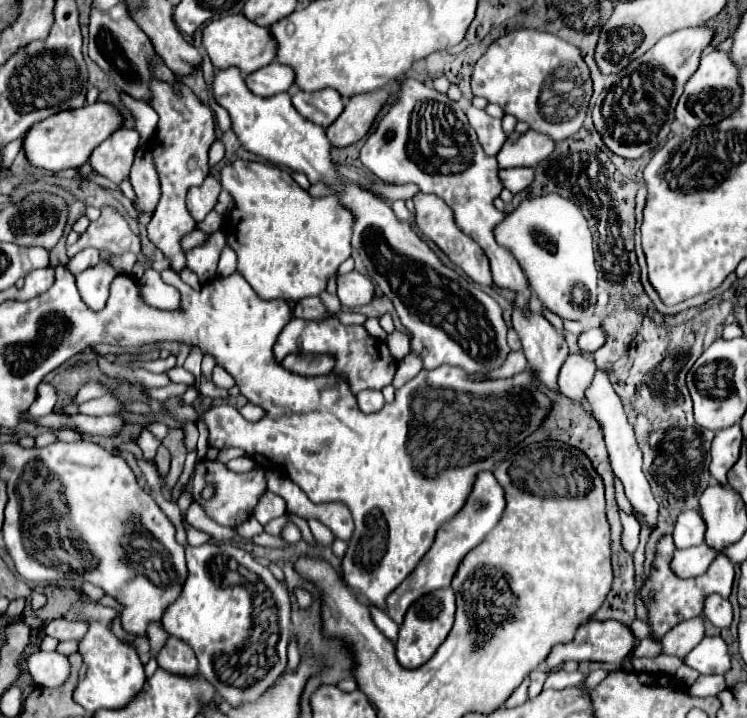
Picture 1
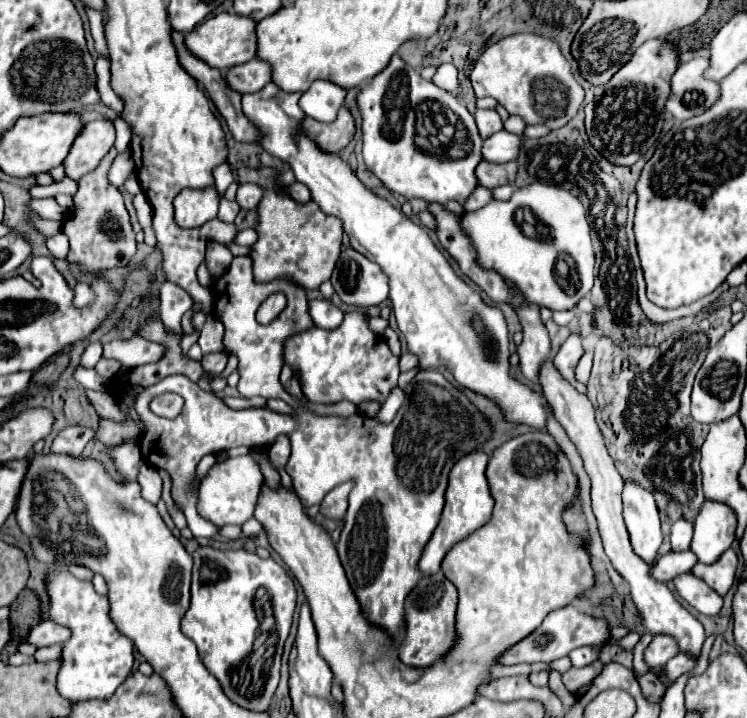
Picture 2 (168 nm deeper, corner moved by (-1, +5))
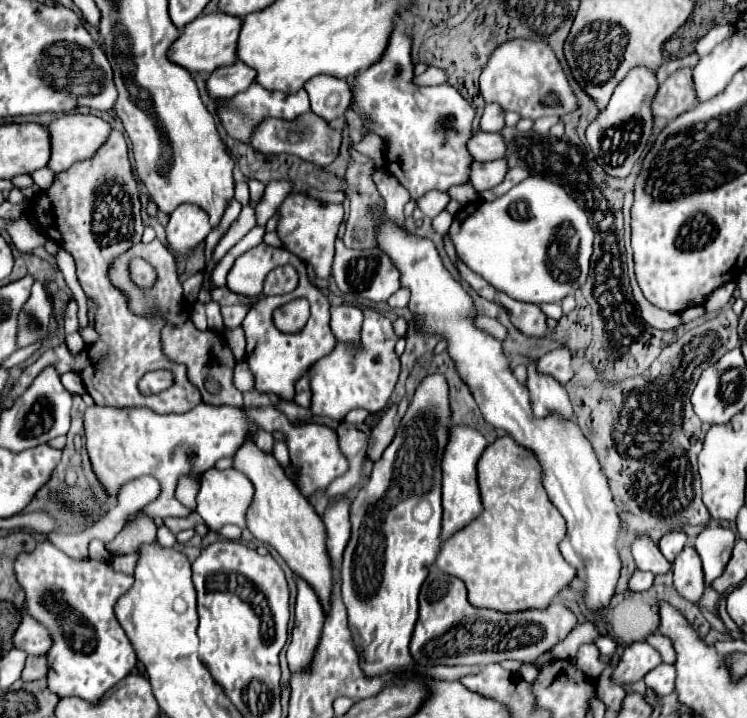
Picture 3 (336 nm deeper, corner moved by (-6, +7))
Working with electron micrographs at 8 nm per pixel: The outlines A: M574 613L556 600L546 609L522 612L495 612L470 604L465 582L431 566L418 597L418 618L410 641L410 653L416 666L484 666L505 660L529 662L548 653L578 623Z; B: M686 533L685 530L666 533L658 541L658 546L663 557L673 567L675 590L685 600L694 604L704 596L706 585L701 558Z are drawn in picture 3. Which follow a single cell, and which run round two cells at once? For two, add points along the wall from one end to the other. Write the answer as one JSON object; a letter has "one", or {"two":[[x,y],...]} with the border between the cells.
{"A":"one","B":{"two":[[690,540],[677,554],[672,564]]}}

